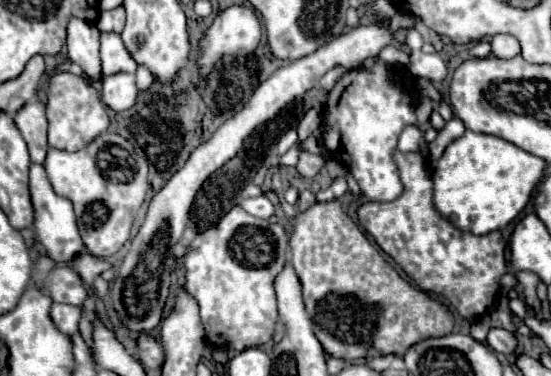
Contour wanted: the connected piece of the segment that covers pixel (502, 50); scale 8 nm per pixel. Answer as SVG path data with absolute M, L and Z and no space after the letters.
M494 35L490 45L492 45L492 53L502 59L516 57L520 53L520 43L514 35Z

